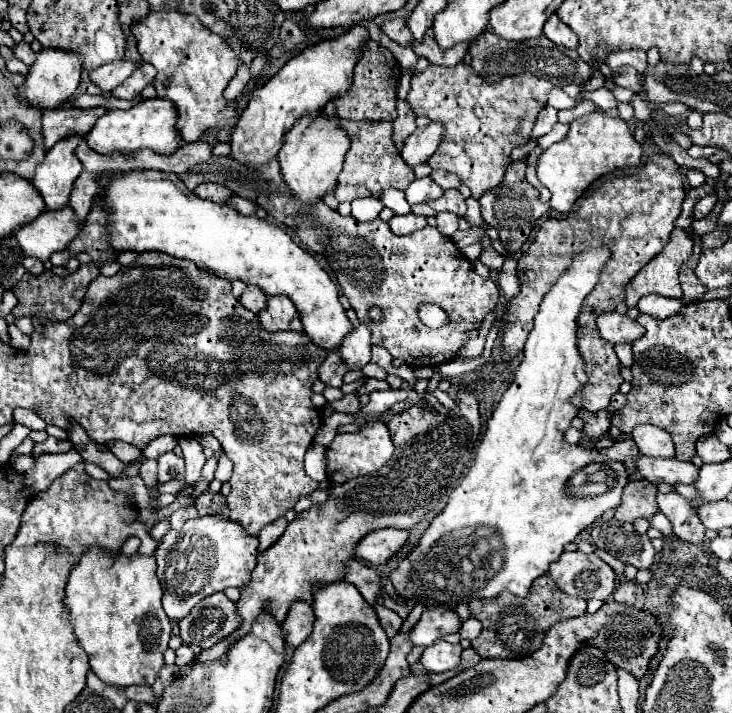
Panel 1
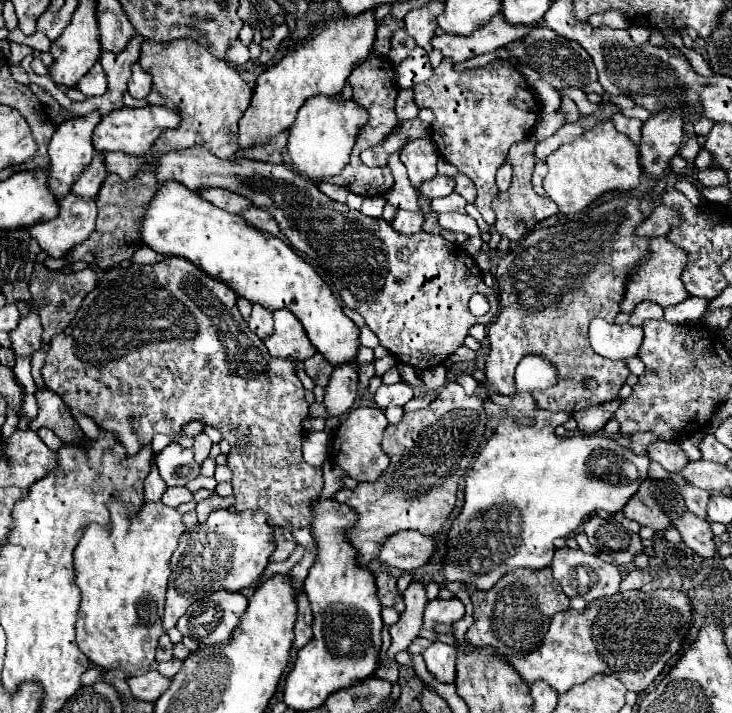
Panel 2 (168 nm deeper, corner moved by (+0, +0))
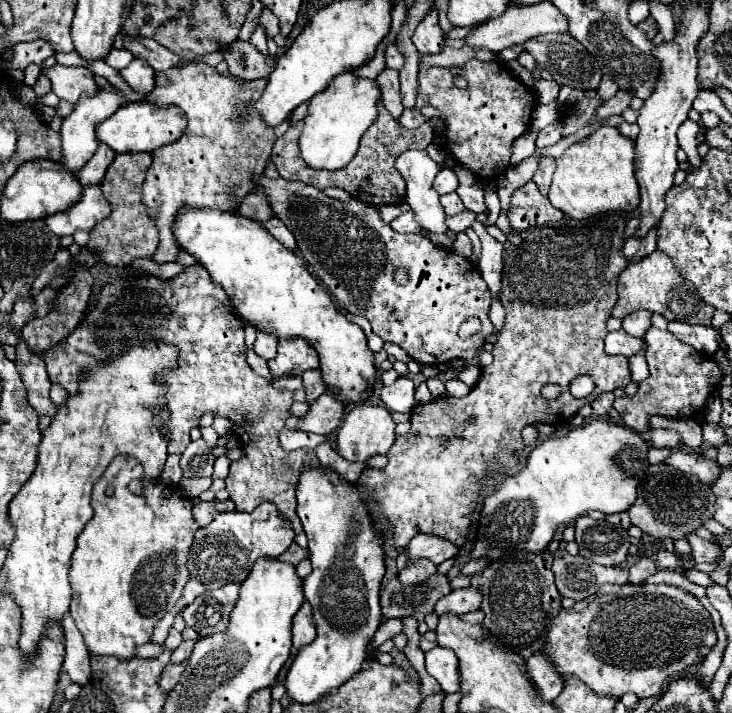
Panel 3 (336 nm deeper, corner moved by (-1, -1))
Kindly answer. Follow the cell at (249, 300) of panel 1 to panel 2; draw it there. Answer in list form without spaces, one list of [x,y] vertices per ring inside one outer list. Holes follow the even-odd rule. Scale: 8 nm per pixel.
[[[253,304],[251,316],[249,316],[249,328],[259,336],[269,336],[273,332],[273,318],[271,312],[267,312],[267,308],[263,308],[261,304]]]

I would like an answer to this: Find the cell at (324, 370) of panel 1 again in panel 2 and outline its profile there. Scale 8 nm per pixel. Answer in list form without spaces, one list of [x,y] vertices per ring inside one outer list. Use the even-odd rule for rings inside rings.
[[[315,354],[315,356],[311,356],[309,360],[305,360],[303,362],[303,366],[305,366],[305,372],[309,374],[309,378],[317,384],[317,386],[327,386],[329,384],[329,376],[331,376],[331,372],[333,372],[333,364],[331,362],[327,362],[325,358],[323,358],[323,354]]]

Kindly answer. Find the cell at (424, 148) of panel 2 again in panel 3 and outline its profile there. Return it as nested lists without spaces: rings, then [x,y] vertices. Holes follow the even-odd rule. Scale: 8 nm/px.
[[[404,151],[396,159],[396,169],[406,179],[406,203],[416,215],[420,227],[438,235],[446,233],[446,215],[440,205],[438,193],[432,187],[440,165],[434,163],[426,155],[426,151]]]

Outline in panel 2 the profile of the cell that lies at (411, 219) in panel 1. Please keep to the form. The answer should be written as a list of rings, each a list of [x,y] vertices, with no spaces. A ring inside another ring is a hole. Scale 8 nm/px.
[[[397,210],[397,216],[395,220],[391,222],[393,228],[401,234],[415,234],[415,232],[421,232],[421,226],[423,226],[423,220],[425,216],[419,214],[419,212],[407,212],[407,210]]]

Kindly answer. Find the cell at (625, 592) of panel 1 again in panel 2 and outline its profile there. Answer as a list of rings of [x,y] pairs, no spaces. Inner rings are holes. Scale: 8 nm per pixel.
[[[633,570],[633,572],[629,572],[625,578],[623,578],[623,582],[621,582],[621,592],[625,592],[625,590],[641,590],[647,582],[651,582],[652,578],[649,574],[645,574],[645,572],[641,572],[641,570]]]

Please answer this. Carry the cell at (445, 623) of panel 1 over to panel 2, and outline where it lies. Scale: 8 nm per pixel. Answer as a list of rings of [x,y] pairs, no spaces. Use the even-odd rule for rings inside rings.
[[[435,598],[435,600],[427,602],[427,606],[425,606],[423,628],[425,630],[435,630],[437,624],[453,626],[463,616],[465,616],[465,606],[461,604],[461,600],[457,600],[457,598],[449,598],[449,600]]]

